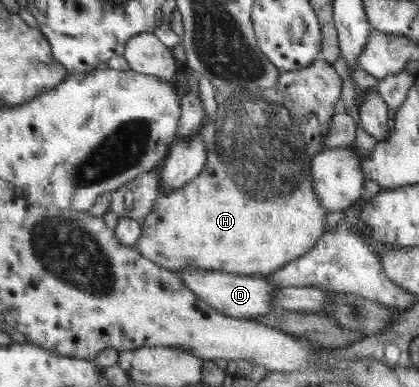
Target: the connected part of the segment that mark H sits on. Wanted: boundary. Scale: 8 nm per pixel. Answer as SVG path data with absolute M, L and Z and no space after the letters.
M322 58L314 60L307 68L283 72L280 74L278 82L269 90L259 89L253 94L241 93L233 98L225 98L218 90L215 90L215 99L219 104L218 110L205 120L204 127L199 130L199 136L203 145L205 145L205 154L207 155L205 166L193 180L190 180L181 188L175 189L167 195L159 196L151 213L140 220L142 235L138 241L137 250L144 257L147 257L147 260L161 265L162 268L176 275L181 274L185 268L193 268L193 270L205 270L207 272L220 271L231 275L255 276L267 276L271 272L280 271L287 264L293 263L306 252L311 251L325 235L325 219L327 219L328 212L323 208L323 204L319 201L317 192L314 190L313 173L310 168L313 166L314 156L324 149L323 139L327 134L331 119L334 118L333 108L339 102L339 96L341 96L341 76L333 70L333 66Z

